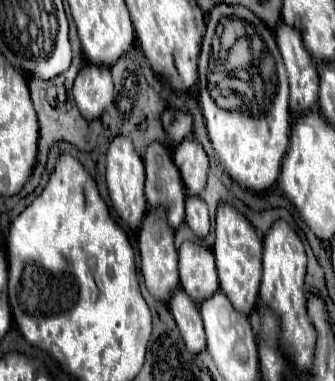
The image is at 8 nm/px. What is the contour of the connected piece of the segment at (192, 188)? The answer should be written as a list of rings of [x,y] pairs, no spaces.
[[[194,136],[186,138],[182,144],[176,146],[172,156],[176,168],[180,170],[186,194],[200,194],[206,186],[208,176],[208,158],[202,146],[194,140]]]

